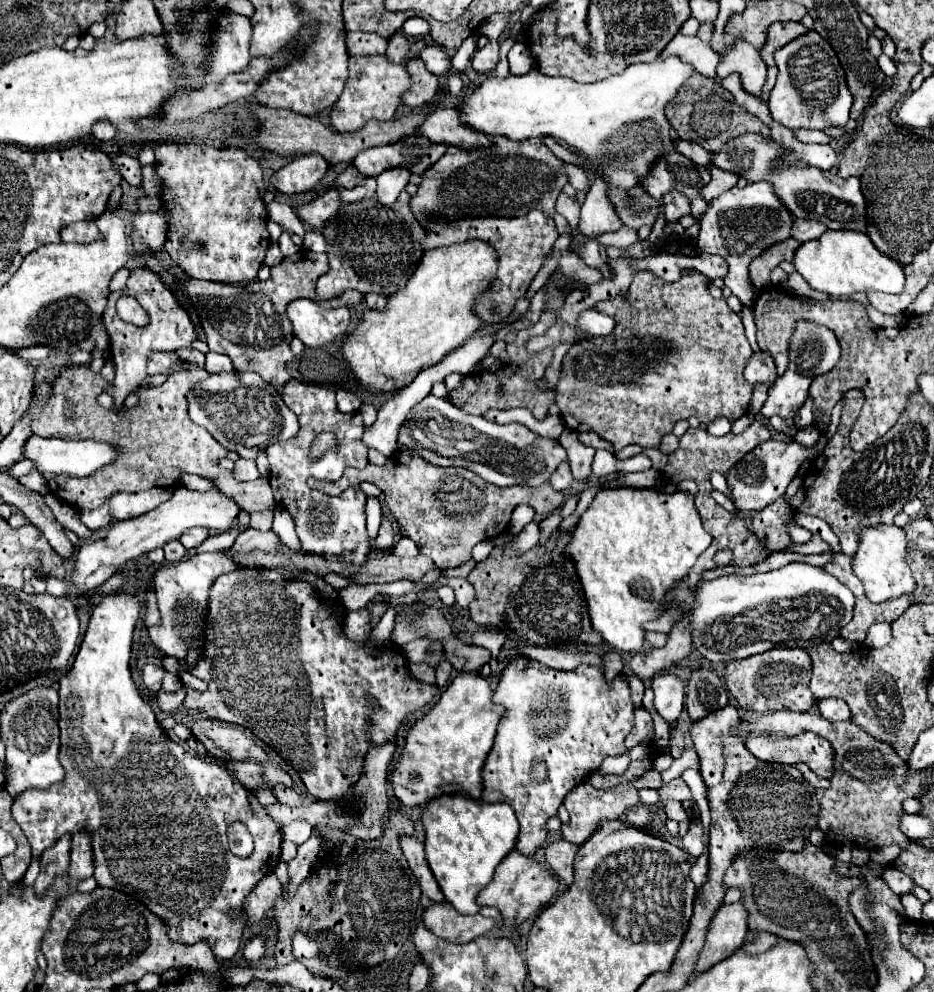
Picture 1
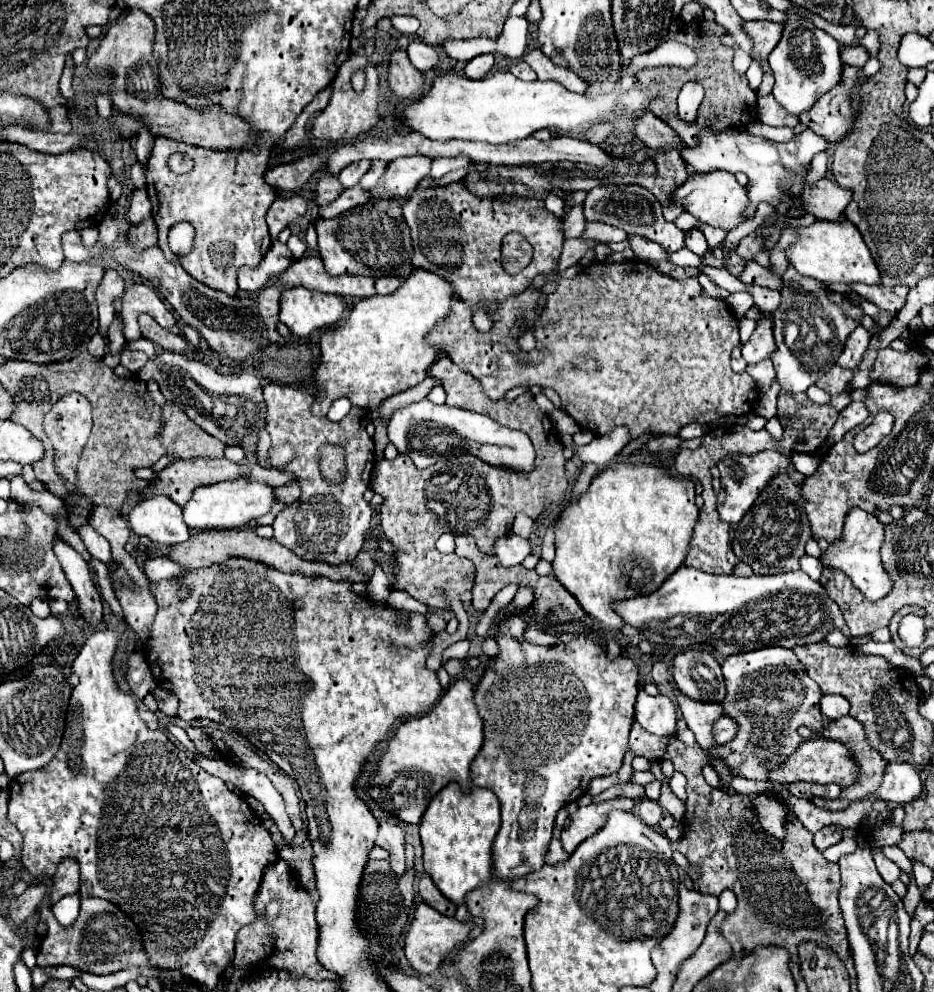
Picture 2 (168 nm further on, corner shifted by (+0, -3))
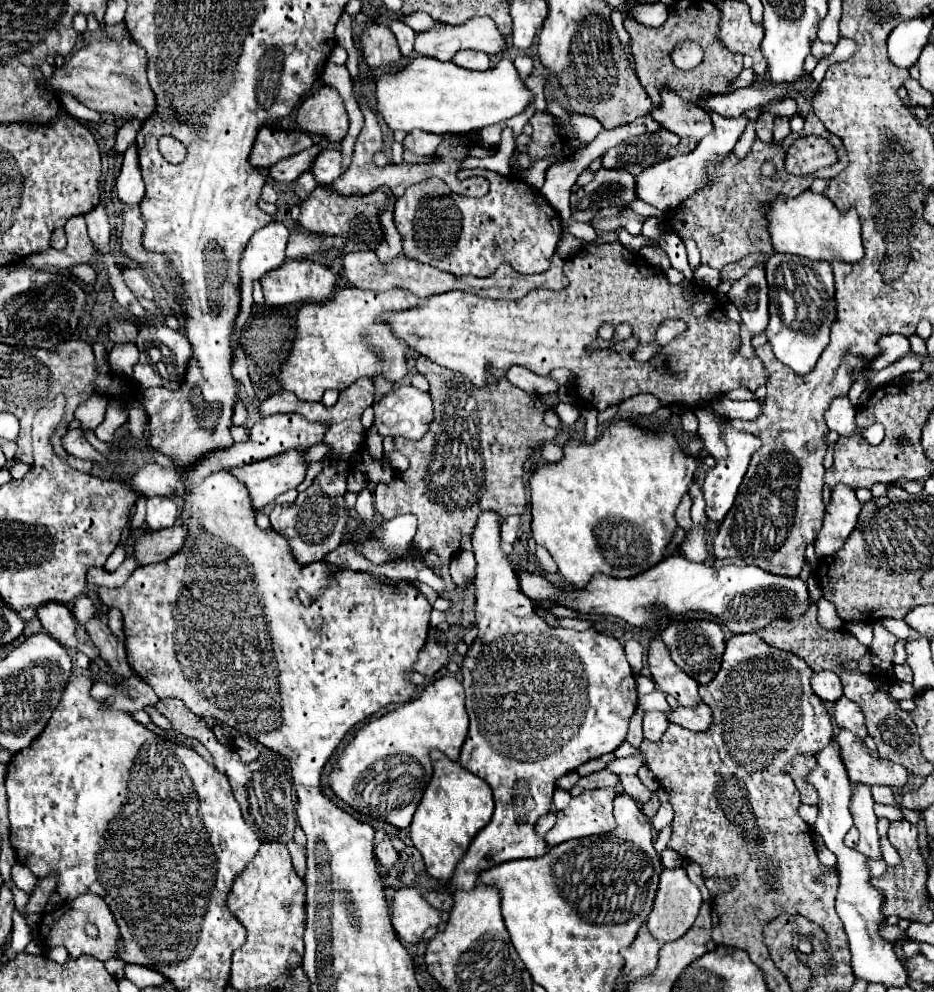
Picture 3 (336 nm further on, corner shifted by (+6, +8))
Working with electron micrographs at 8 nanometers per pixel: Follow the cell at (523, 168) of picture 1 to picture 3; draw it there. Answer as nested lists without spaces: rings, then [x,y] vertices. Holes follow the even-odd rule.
[[[661,129],[657,133],[649,133],[643,137],[631,137],[629,141],[609,149],[601,157],[603,169],[629,171],[633,177],[641,175],[647,167],[653,167],[659,161],[669,157],[669,149],[679,145],[679,137]]]

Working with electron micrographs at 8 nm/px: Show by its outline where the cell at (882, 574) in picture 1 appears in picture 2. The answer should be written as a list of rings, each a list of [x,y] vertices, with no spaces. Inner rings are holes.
[[[851,508],[851,512],[847,512],[843,536],[835,540],[835,544],[829,544],[829,548],[821,554],[821,564],[825,568],[831,566],[843,570],[853,580],[853,584],[865,594],[865,598],[879,600],[887,596],[893,588],[891,576],[881,566],[881,554],[879,554],[881,544],[883,544],[883,524],[869,512],[863,512],[861,508]]]

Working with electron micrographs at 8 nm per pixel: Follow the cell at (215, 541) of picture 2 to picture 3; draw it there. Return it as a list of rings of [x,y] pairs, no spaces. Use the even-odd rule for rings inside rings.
[[[181,525],[169,527],[169,529],[159,529],[153,533],[147,533],[143,539],[135,543],[135,557],[139,565],[149,565],[149,563],[161,563],[177,549],[183,547],[185,543],[185,533],[187,529]]]

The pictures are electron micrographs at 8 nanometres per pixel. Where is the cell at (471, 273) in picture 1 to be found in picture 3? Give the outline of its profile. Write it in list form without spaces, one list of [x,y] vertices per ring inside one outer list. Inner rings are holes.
[[[347,287],[323,305],[303,305],[297,313],[297,337],[291,357],[281,367],[279,381],[301,401],[321,401],[327,389],[343,391],[359,379],[383,377],[399,383],[407,375],[409,345],[397,339],[389,325],[379,321],[381,313],[397,313],[421,305],[411,291],[393,287],[389,291],[369,291]]]

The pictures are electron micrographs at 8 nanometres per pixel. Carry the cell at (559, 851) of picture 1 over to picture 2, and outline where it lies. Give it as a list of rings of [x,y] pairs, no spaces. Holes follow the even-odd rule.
[[[551,838],[549,850],[547,850],[547,856],[545,856],[545,862],[547,864],[557,864],[557,862],[565,862],[567,858],[569,858],[569,854],[563,850],[561,840],[559,838]]]

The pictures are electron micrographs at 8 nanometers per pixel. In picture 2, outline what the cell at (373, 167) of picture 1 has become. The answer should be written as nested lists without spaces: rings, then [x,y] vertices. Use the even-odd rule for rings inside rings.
[[[369,160],[353,162],[353,164],[345,166],[337,178],[339,178],[339,182],[343,184],[343,188],[351,188],[351,186],[355,186],[355,184],[361,180],[361,176],[369,170],[369,166],[371,166]]]

